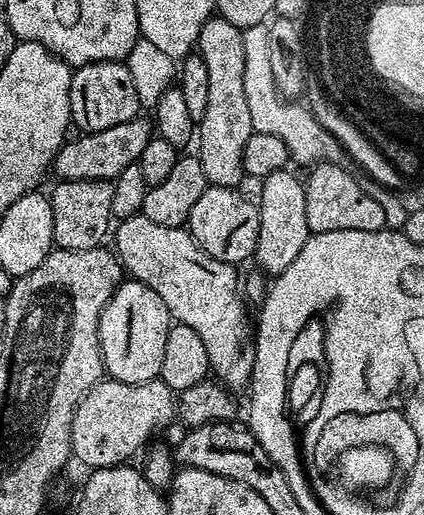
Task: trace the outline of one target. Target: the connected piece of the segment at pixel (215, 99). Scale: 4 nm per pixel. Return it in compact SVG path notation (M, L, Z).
M212 16L200 28L196 52L208 68L208 108L204 120L196 126L196 156L204 168L207 183L212 186L241 187L244 182L242 157L244 144L255 134L247 97L244 96L244 40L243 31L228 24L220 16Z

